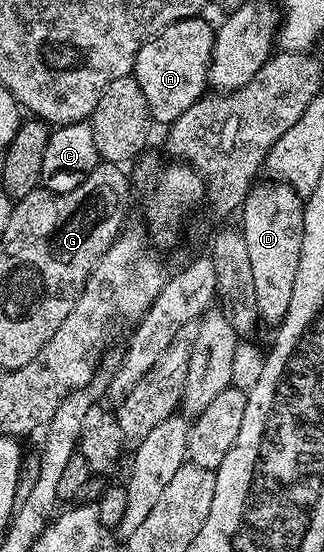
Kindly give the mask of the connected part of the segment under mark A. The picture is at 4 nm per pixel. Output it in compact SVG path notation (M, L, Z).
M192 16L188 20L179 20L166 26L159 34L152 36L140 47L136 55L134 75L138 86L142 86L142 94L146 94L146 106L153 121L158 125L173 124L194 102L198 102L205 95L208 83L208 67L211 64L211 54L214 50L215 31L213 25L208 25L204 18Z

